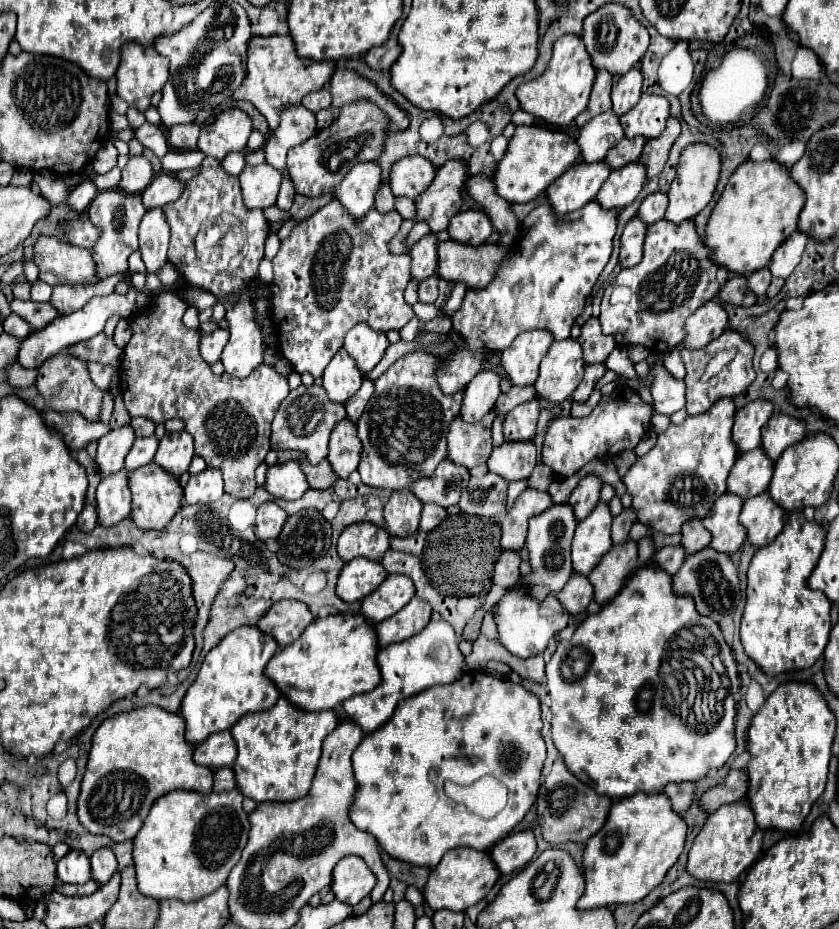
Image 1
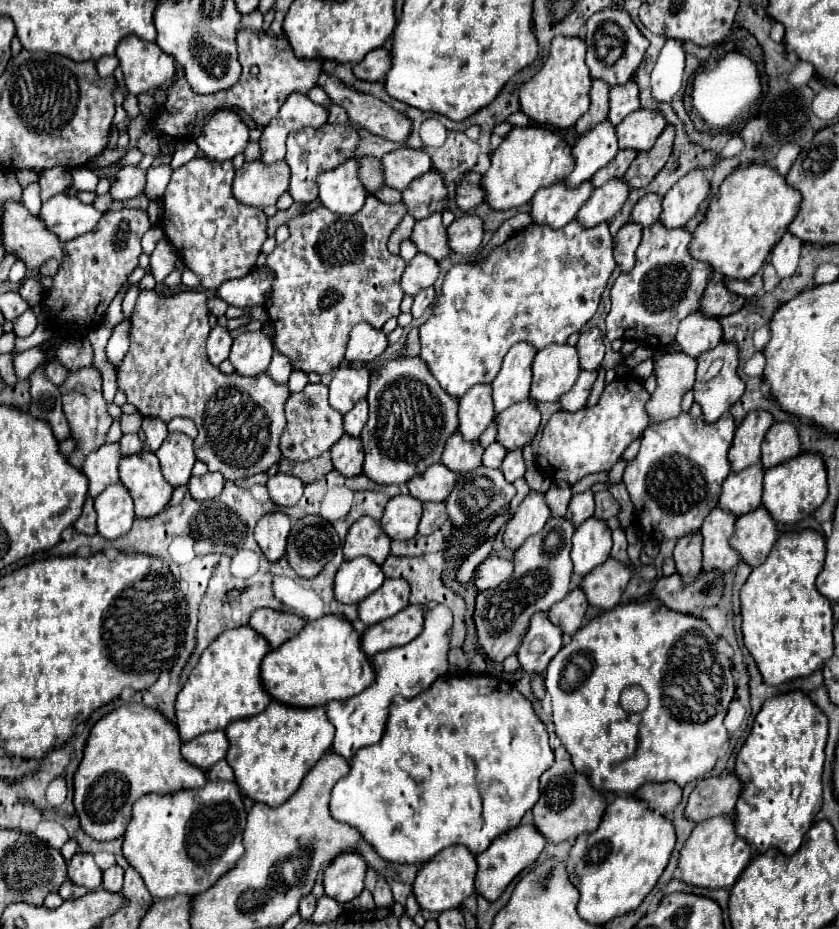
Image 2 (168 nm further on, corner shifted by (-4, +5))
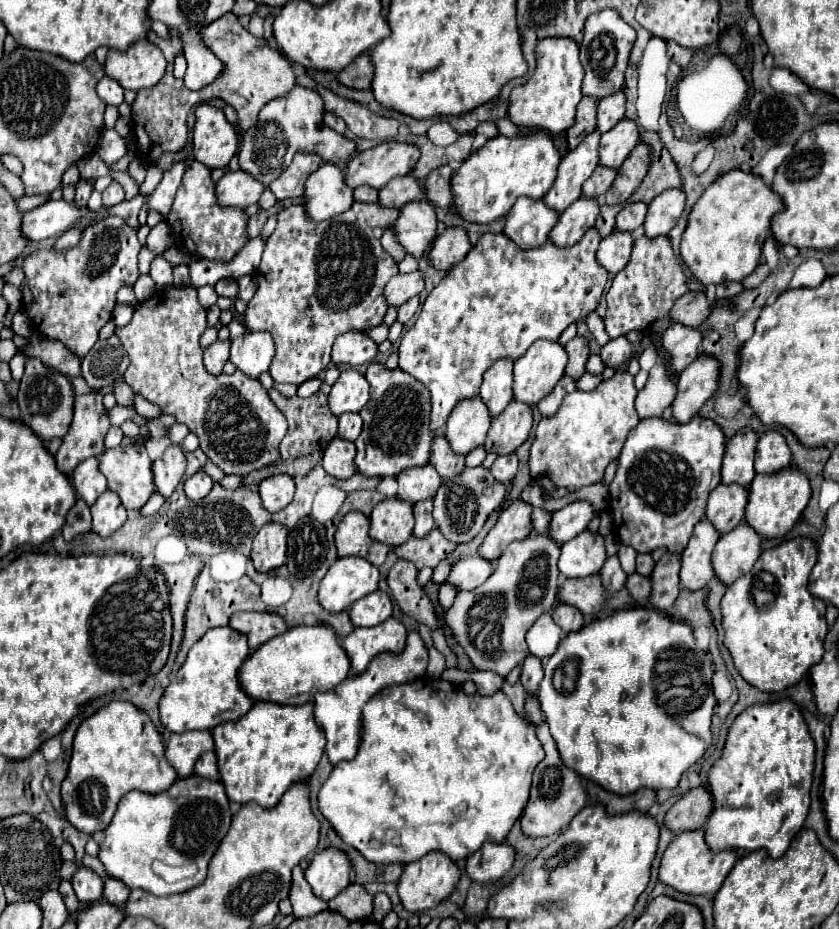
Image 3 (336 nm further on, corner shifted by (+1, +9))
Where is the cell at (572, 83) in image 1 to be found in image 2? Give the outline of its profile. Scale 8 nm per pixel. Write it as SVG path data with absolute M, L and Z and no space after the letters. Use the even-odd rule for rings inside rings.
M580 37L554 39L550 47L550 55L542 65L542 69L530 81L526 81L518 91L520 111L526 113L532 121L542 125L550 125L556 129L572 127L588 111L588 91L592 79L584 57L586 57L586 43L582 43Z

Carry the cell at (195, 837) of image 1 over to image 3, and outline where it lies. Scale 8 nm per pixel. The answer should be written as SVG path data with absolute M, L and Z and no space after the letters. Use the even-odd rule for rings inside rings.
M195 773L159 795L131 791L105 829L99 859L107 875L121 879L129 889L145 889L153 895L183 893L205 881L209 861L229 831L231 817L223 783Z

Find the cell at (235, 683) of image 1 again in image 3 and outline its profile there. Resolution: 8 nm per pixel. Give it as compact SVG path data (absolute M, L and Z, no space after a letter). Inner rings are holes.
M231 627L209 629L189 651L183 667L177 671L175 681L165 689L159 713L163 725L171 733L185 733L191 729L211 731L213 727L235 721L253 707L253 699L245 695L239 685L239 667L249 657L249 645L245 635L231 631Z

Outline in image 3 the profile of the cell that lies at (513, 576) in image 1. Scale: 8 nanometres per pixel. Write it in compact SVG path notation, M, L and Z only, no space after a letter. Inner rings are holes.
M465 557L449 573L447 581L453 583L459 591L471 591L477 585L483 585L489 575L493 575L495 561L483 557Z

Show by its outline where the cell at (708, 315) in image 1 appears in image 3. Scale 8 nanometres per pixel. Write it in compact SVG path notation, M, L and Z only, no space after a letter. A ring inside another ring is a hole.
M673 323L661 339L661 345L669 357L669 365L673 371L681 373L693 359L701 353L701 333L693 327L681 327L681 323Z

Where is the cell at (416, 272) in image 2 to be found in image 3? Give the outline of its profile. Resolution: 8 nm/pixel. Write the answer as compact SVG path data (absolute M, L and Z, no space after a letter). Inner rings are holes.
M413 271L409 275L395 275L387 287L385 287L385 299L387 299L387 305L395 305L399 307L401 303L405 303L407 299L419 295L425 287L425 281L423 281L423 273L421 271Z

